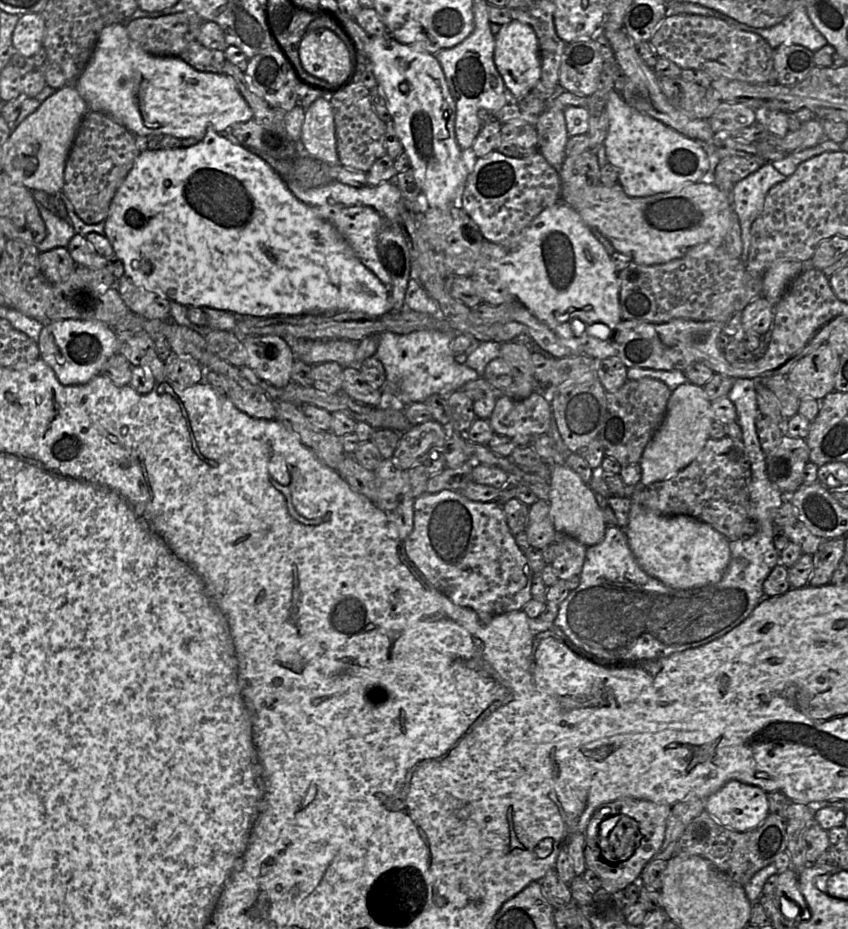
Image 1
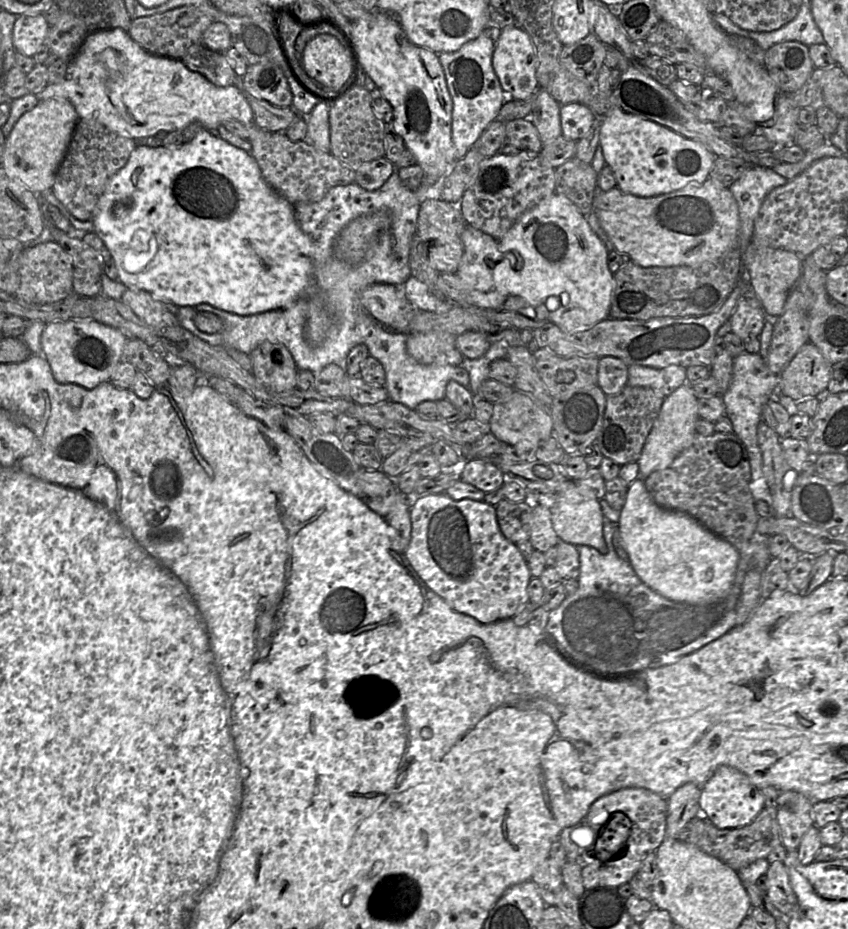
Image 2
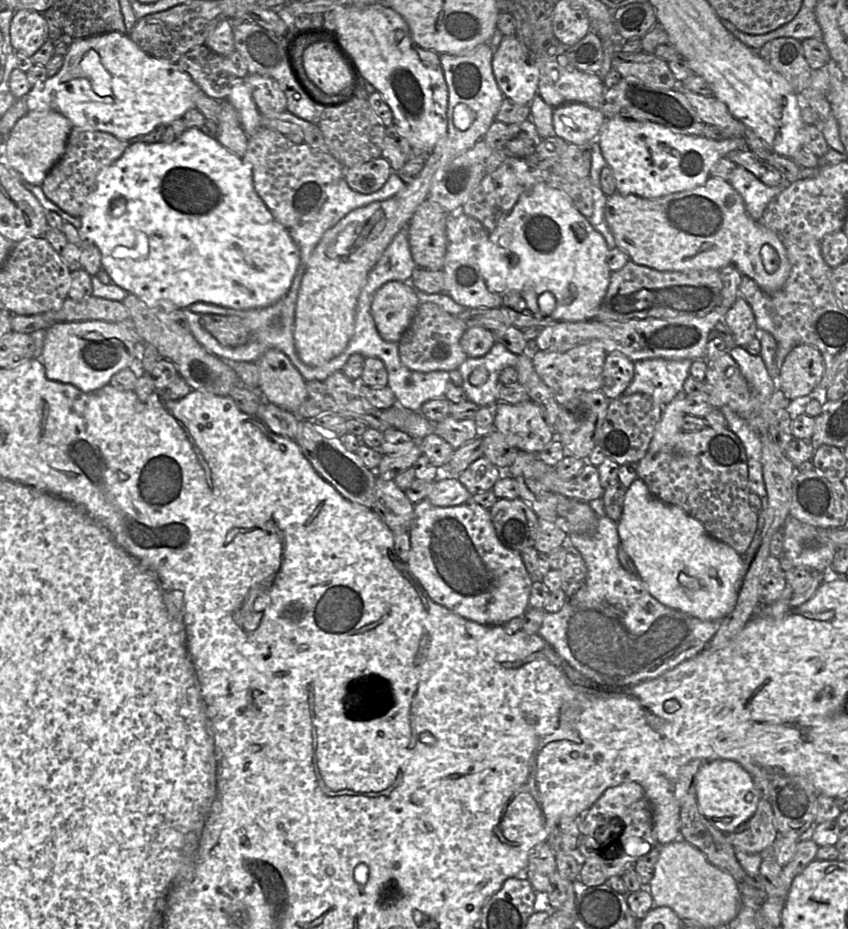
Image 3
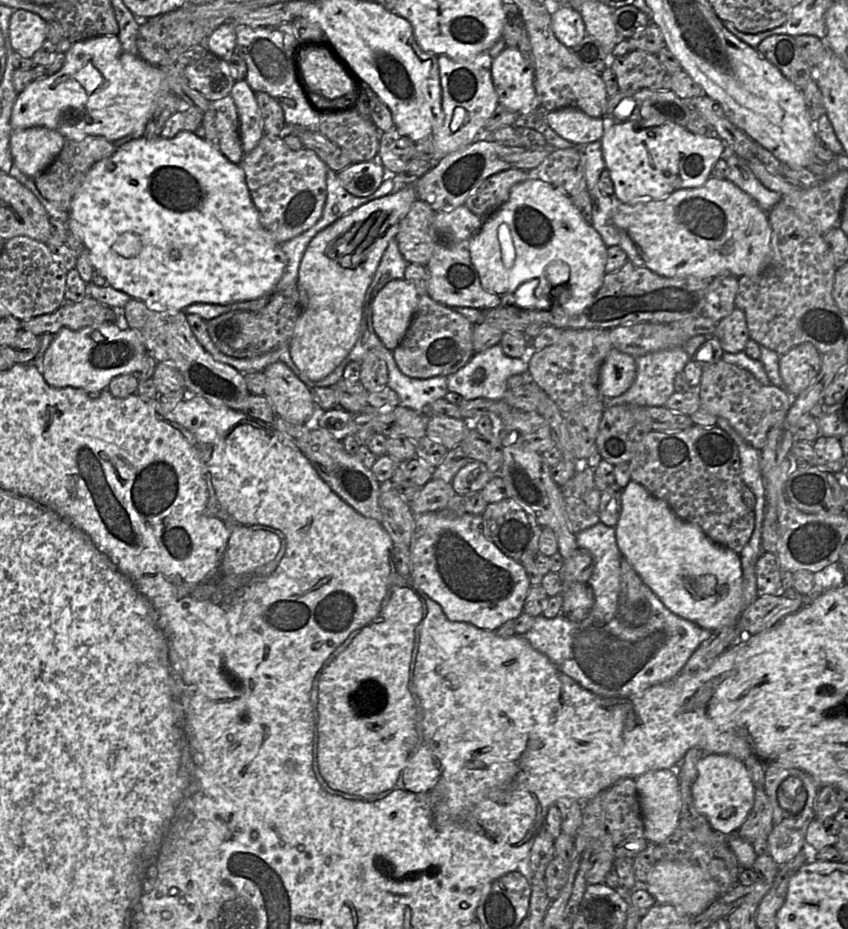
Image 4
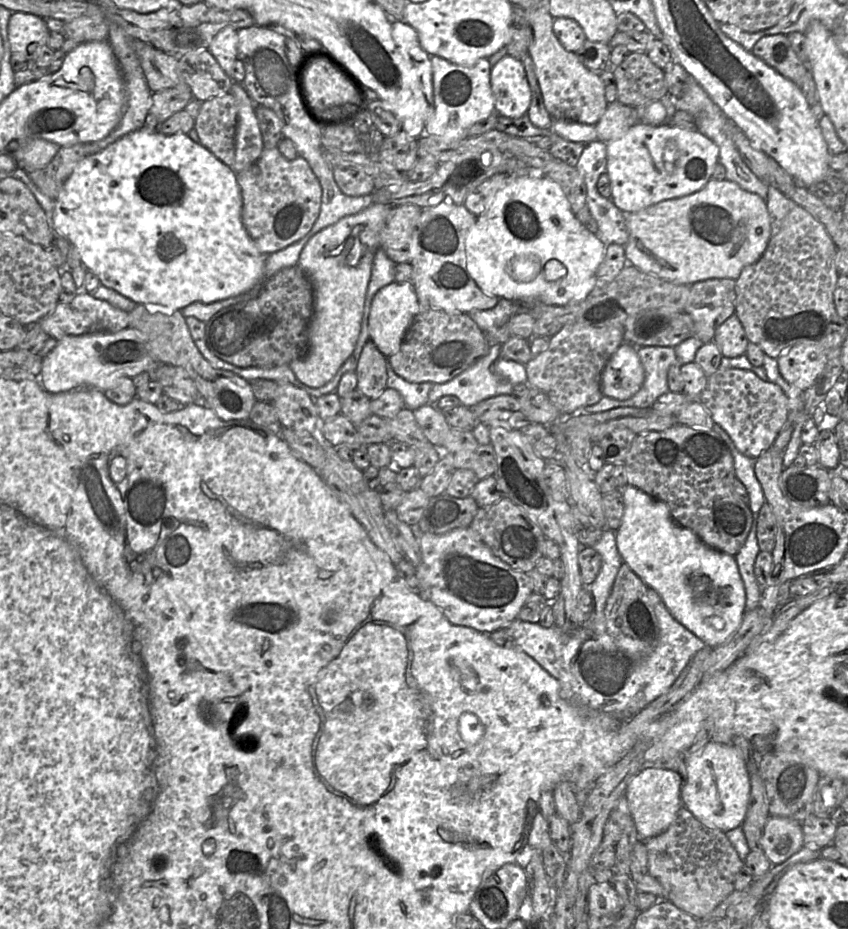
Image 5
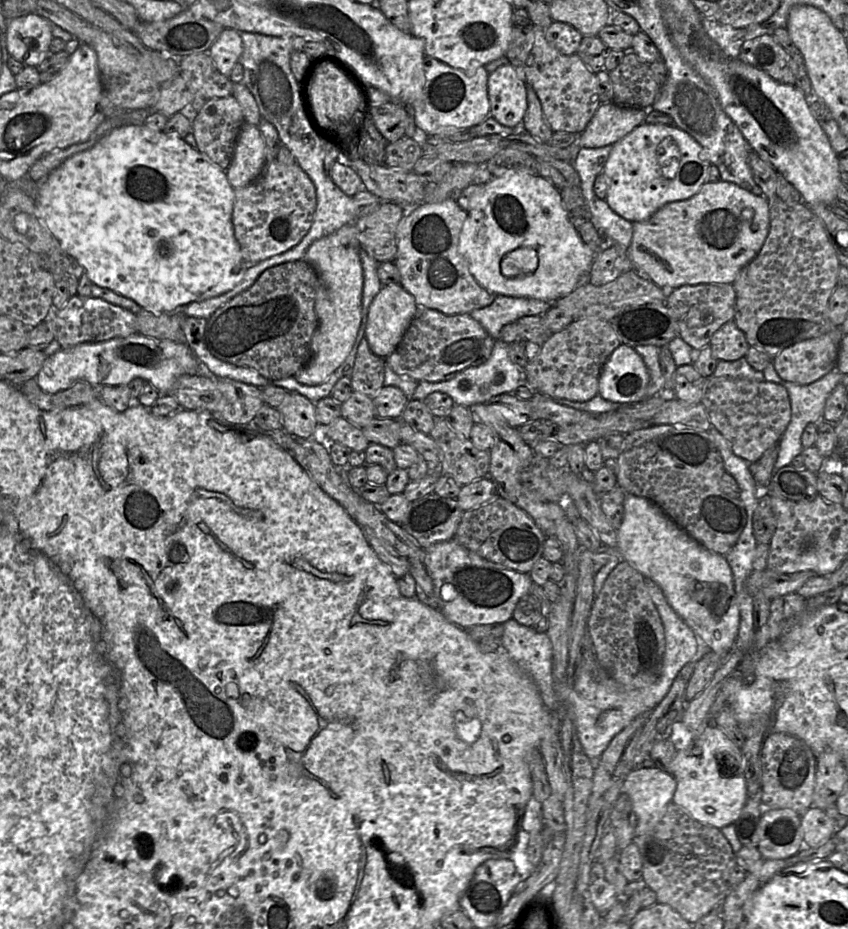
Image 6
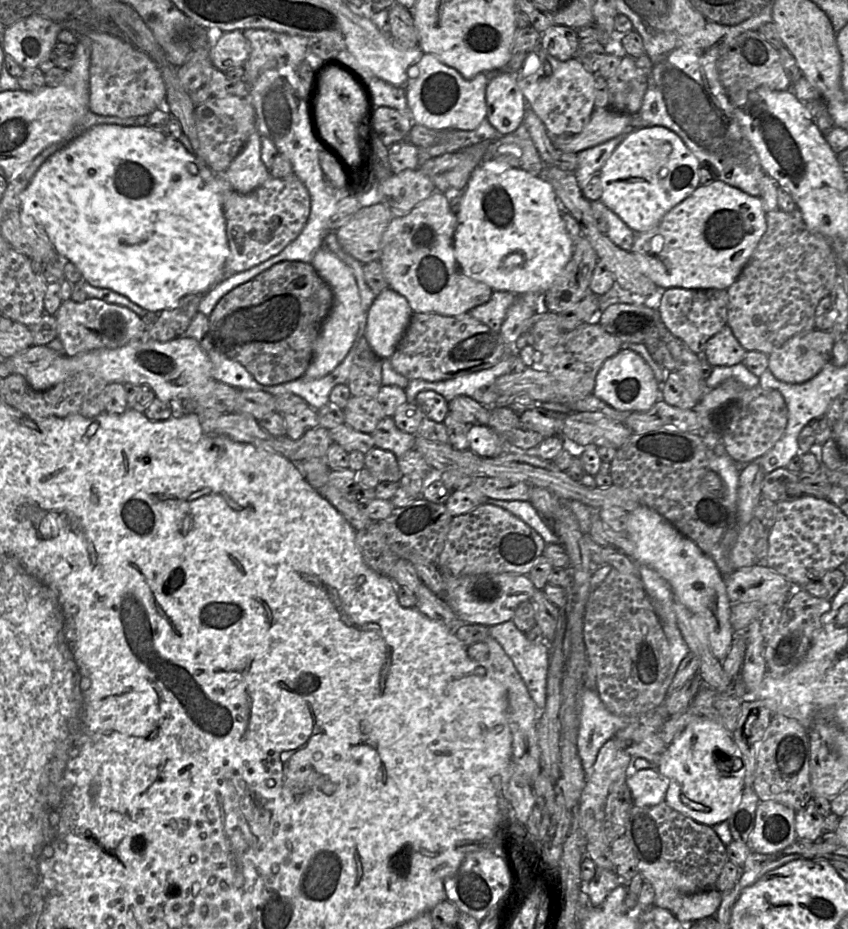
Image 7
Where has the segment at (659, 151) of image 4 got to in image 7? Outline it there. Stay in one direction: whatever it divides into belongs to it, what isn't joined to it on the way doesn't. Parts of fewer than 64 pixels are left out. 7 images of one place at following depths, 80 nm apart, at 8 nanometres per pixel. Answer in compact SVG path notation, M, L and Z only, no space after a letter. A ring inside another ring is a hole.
M662 126L640 127L626 135L602 167L599 173L603 189L600 200L635 233L647 232L655 228L670 209L700 186L701 167L700 161L673 131Z

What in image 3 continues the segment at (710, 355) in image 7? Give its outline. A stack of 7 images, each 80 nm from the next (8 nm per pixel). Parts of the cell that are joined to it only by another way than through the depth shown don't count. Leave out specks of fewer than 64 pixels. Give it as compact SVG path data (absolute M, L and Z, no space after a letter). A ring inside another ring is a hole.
M742 297L727 311L723 321L732 331L736 346L744 347L756 337L758 327L753 310Z

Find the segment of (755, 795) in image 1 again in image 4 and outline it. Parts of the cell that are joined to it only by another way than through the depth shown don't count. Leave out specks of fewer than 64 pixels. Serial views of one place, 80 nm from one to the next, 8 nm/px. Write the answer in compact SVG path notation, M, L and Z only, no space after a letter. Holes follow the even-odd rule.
M705 754L696 764L697 776L691 785L696 810L703 815L710 826L724 834L736 832L744 823L754 804L755 787L743 761L727 754Z

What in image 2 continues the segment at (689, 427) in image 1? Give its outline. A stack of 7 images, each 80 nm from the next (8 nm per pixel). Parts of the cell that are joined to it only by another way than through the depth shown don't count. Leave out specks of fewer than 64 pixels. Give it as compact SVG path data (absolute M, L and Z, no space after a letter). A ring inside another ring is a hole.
M686 382L664 399L660 413L646 439L639 460L639 478L645 480L652 472L669 467L694 441L695 424L699 419L698 398L691 383Z

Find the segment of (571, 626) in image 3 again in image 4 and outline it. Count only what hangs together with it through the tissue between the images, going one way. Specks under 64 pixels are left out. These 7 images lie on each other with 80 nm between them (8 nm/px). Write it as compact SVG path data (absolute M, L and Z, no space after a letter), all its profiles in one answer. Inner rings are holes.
M598 522L577 533L576 541L578 548L588 550L594 560L594 570L587 582L594 593L594 604L589 614L581 621L572 621L562 612L551 619L540 615L534 618L532 627L523 637L534 649L547 656L562 673L572 678L584 689L600 697L640 696L648 688L674 678L694 651L712 635L713 631L672 613L644 583L642 583L642 591L651 606L650 617L640 627L631 628L623 625L617 617L623 555L616 542L615 528Z

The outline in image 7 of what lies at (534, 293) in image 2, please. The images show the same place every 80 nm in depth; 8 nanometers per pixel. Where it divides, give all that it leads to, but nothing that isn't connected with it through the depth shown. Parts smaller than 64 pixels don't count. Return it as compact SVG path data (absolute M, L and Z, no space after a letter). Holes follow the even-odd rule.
M483 160L470 175L456 216L454 252L457 263L462 273L488 285L492 291L513 294L545 293L572 258L573 242L566 231L553 186L547 180L525 170L505 163ZM514 252L524 254L524 264L513 269L504 268L503 260Z

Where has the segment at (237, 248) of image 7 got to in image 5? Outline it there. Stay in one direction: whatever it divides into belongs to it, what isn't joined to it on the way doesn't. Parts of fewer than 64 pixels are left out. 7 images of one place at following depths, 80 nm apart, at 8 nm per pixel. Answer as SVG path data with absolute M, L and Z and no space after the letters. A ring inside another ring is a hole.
M277 147L263 149L259 159L239 172L243 226L260 253L270 255L301 240L317 220L322 188L308 162L298 156L287 160Z

